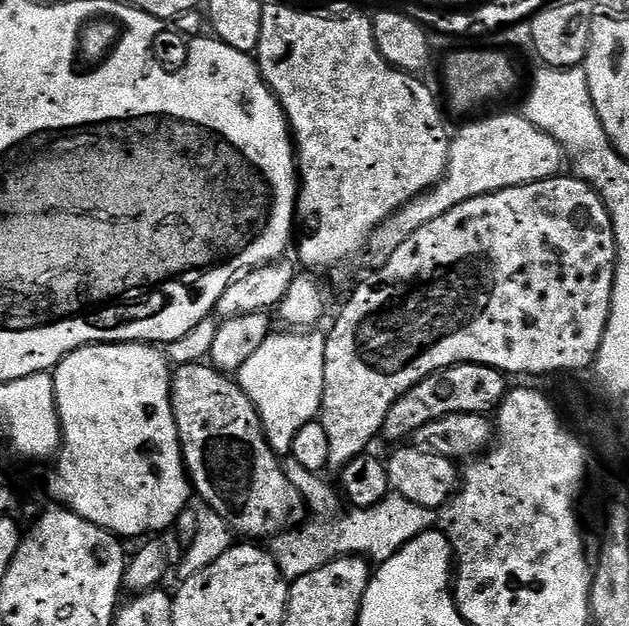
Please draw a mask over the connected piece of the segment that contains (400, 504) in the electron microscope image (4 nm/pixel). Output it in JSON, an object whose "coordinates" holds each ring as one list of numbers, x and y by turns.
{"coordinates":[[324,479,304,480,308,481,299,482,300,494,304,496,310,516,295,531,285,531,274,541,276,562,289,582,296,581,337,557,363,557,372,563,383,563,406,543,433,528,433,510,410,503,410,499,405,497,389,495,369,509,352,507,347,510,349,513,343,513,340,510,341,498,335,488,332,490,326,482,320,481]]}

